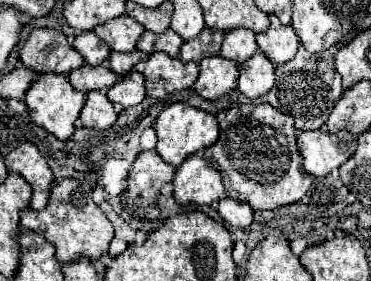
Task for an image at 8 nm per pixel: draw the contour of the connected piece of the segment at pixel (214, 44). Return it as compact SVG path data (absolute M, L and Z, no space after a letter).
M205 27L197 37L189 39L183 43L181 51L179 51L179 59L181 61L199 61L201 57L207 57L207 55L215 55L219 53L221 49L221 43L223 43L223 31L219 29L209 29Z

